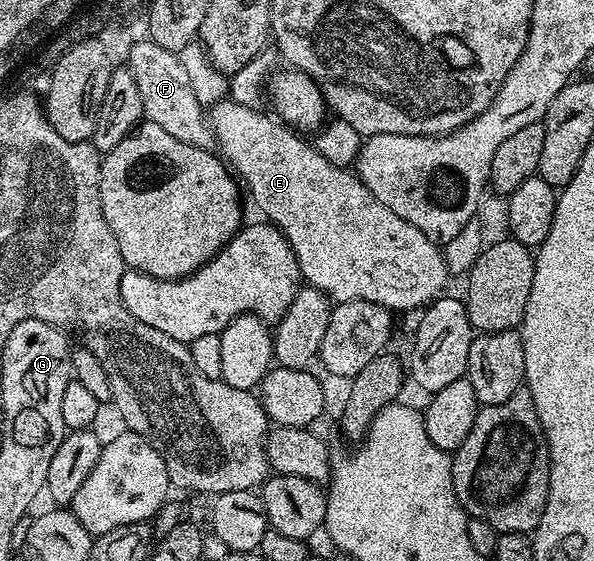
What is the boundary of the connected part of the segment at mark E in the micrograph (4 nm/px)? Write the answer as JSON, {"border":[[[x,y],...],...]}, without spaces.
{"border":[[[223,99],[209,106],[208,124],[214,131],[214,144],[225,164],[244,185],[246,180],[255,207],[288,239],[296,255],[302,281],[309,288],[320,290],[333,302],[364,300],[396,313],[408,309],[421,310],[443,296],[445,289],[442,288],[448,280],[443,250],[429,241],[420,227],[412,227],[412,223],[400,219],[396,211],[388,211],[388,207],[384,207],[384,203],[380,203],[380,199],[364,187],[357,172],[328,163],[328,159],[324,159],[309,140],[302,138],[305,136],[273,116],[265,117],[260,110],[252,105]]]}

